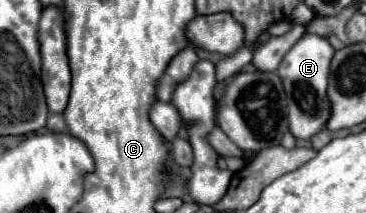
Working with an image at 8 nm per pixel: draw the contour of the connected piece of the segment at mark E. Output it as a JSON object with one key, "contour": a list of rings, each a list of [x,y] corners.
{"contour":[[[307,33],[297,45],[293,45],[293,49],[283,57],[277,69],[287,93],[289,129],[295,135],[295,139],[311,139],[313,135],[321,133],[327,127],[327,121],[331,117],[331,101],[327,97],[327,85],[333,55],[335,49],[329,45],[325,37]]]}

